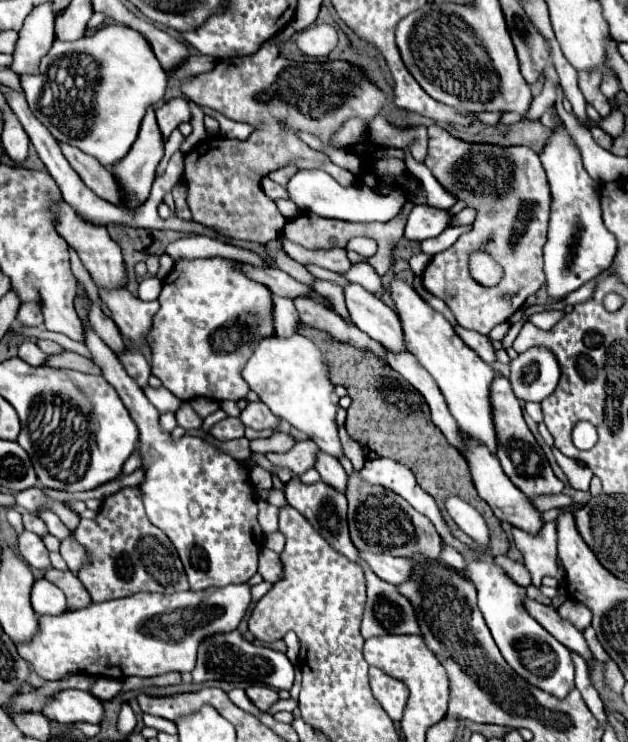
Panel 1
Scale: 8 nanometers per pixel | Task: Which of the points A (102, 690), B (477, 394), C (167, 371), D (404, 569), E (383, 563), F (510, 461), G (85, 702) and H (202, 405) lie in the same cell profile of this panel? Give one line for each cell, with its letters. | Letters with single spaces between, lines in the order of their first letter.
A
B
C
D E
F
G
H

